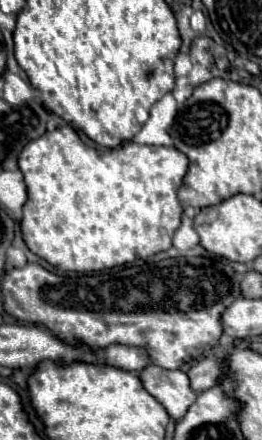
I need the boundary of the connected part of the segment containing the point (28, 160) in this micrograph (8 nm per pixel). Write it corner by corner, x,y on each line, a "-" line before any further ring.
64,126
64,132
56,128
54,132
46,132
42,138
36,138
34,142
26,144
20,158
18,158
18,166
20,166
24,180
26,180
26,186
28,186
28,202
24,204
24,216
22,216
22,222
20,222
24,242
28,244
28,248
36,256
44,258
54,268
58,268
62,272
104,270
104,268
114,268
114,266
120,266
120,264
134,262
138,258
154,256
156,252
168,250
172,246
172,236
178,230
180,220
182,220
182,212
184,212
182,204
176,202
176,194
178,194
178,188
182,186
182,178
186,176
186,170
188,170
186,154
182,154
174,146
144,146
144,144
136,144
136,142
126,142
124,146
114,148
114,150
110,150
110,148
100,150
100,148
84,144
82,138
78,136
78,132
72,126

